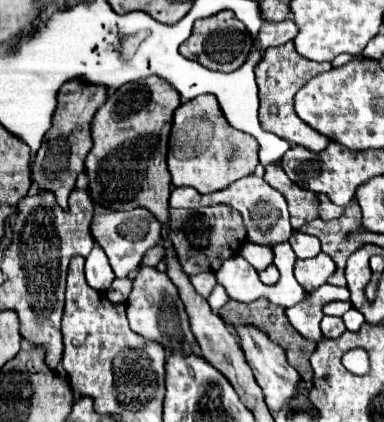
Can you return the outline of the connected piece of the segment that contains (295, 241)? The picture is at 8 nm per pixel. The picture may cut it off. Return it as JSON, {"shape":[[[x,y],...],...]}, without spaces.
{"shape":[[[296,232],[290,236],[290,244],[298,258],[312,258],[320,252],[320,240],[316,236],[308,236],[302,232]]]}

